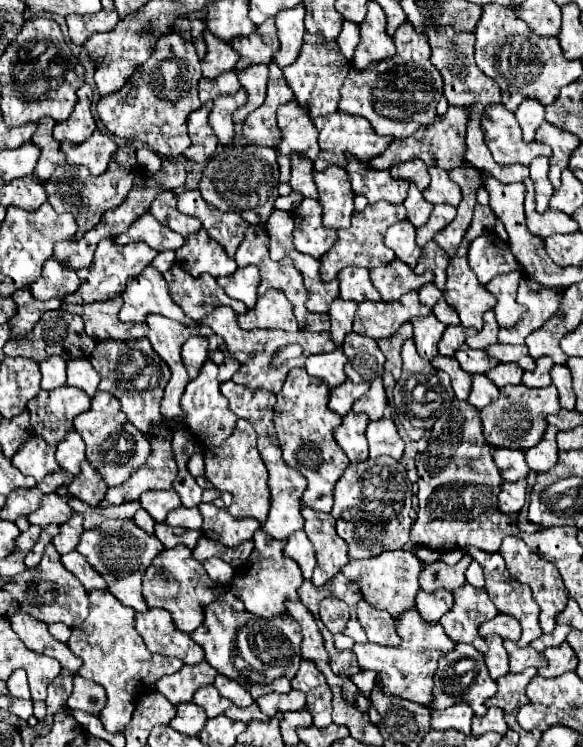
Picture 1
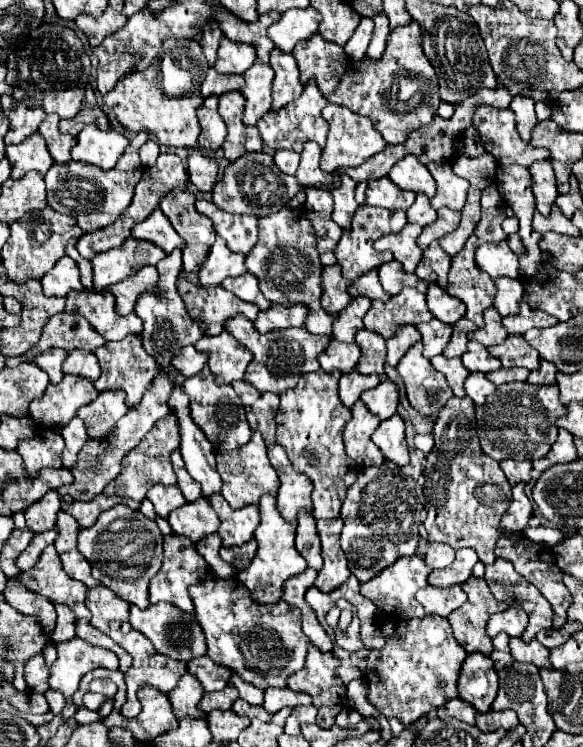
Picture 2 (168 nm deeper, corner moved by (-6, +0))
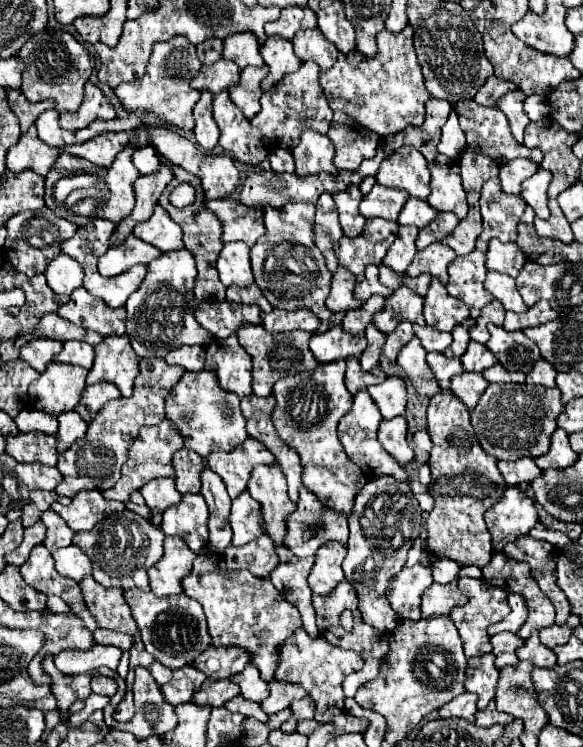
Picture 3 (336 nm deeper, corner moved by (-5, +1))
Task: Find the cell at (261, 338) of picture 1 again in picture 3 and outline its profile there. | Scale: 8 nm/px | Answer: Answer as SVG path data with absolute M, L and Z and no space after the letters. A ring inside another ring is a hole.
M260 324L258 326L242 326L242 330L238 330L240 344L246 348L246 352L250 352L250 356L254 360L252 386L254 386L256 396L270 396L274 382L278 382L290 374L298 374L302 370L312 370L314 366L318 366L314 354L308 348L310 338L312 338L312 334L306 330L274 334L274 332L266 332ZM292 336L294 336L294 350L292 350Z

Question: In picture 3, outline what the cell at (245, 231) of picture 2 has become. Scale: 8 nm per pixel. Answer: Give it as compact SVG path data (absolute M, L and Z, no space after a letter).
M236 196L220 198L220 200L206 200L204 206L218 216L222 224L224 242L242 240L248 246L254 246L256 240L264 234L262 208L242 206Z

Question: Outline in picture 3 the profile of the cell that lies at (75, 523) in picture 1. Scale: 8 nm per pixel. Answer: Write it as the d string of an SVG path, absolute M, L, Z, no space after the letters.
M46 510L46 512L42 514L42 522L44 522L46 528L48 528L44 546L46 546L50 552L72 544L74 532L70 530L70 526L66 526L66 522L62 522L62 518L60 518L54 510Z

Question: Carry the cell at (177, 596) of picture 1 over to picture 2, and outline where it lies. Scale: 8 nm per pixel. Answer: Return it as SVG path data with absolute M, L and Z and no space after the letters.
M167 535L165 537L165 543L163 543L163 549L165 549L165 561L163 561L163 567L159 569L159 573L151 579L151 585L149 585L149 601L151 603L169 601L169 603L175 603L179 609L195 615L187 587L189 585L195 585L195 583L201 583L207 577L207 571L209 571L207 569L207 563L197 553L195 545L189 539L183 539L179 535Z

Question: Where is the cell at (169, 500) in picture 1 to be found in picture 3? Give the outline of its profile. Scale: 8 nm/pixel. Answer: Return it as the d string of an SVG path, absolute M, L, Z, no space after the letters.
M172 478L152 480L140 488L140 494L144 496L146 504L158 512L164 512L166 508L170 508L172 504L178 504L182 500L182 494L176 490Z

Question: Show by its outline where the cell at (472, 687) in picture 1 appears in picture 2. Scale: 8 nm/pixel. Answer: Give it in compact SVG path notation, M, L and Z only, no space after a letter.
M469 653L459 677L459 697L471 703L479 713L489 711L497 695L495 675L493 661L487 655Z

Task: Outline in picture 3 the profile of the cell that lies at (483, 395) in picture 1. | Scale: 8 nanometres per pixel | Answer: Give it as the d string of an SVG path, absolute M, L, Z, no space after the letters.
M464 372L460 376L454 376L452 386L450 386L450 390L468 406L468 410L476 406L478 398L482 396L486 388L488 388L488 382L484 380L484 376L474 374L474 372Z

